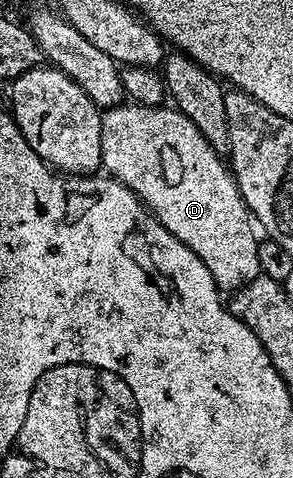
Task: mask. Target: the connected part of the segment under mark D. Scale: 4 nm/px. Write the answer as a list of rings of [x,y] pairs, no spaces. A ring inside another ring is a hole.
[[[132,101],[106,110],[101,117],[101,167],[134,191],[141,198],[141,204],[161,222],[163,229],[179,237],[179,241],[183,241],[183,245],[187,245],[187,249],[211,269],[218,291],[235,292],[242,283],[255,281],[261,274],[257,252],[259,235],[253,232],[255,223],[237,188],[237,180],[226,160],[183,112],[169,105],[140,107]]]

